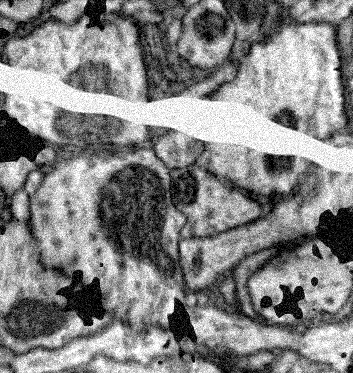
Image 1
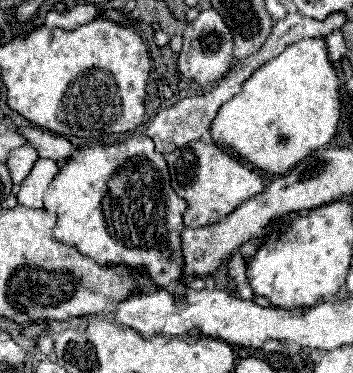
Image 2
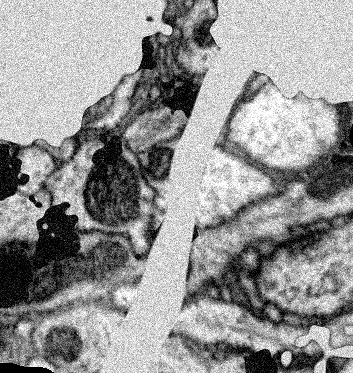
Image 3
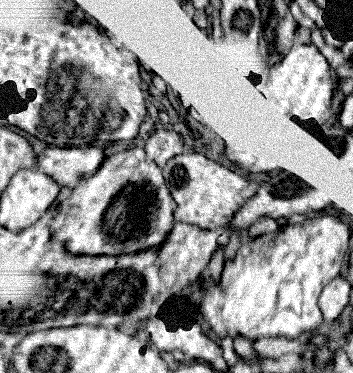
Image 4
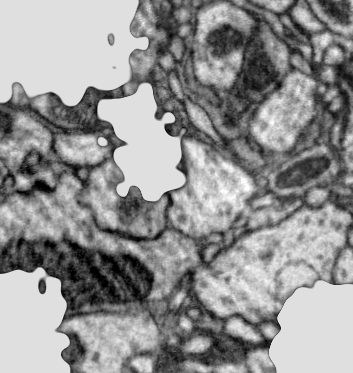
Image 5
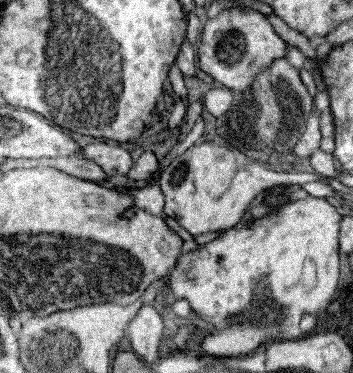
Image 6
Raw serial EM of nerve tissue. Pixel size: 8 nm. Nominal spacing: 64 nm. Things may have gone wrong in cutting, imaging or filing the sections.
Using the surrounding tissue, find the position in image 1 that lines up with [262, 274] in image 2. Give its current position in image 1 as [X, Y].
[256, 294]

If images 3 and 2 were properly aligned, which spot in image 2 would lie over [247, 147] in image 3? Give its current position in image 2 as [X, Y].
[243, 144]

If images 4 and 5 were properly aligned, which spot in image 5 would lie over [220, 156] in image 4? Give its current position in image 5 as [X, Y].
[230, 142]

